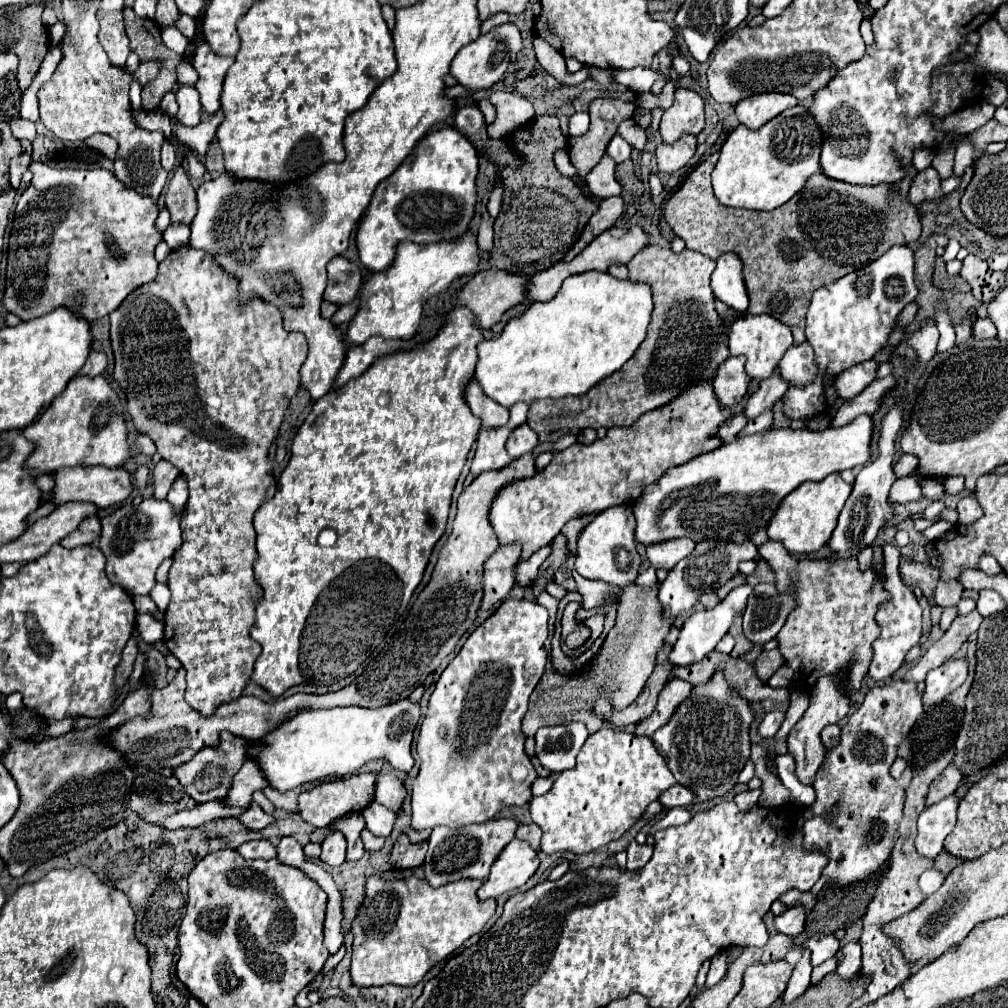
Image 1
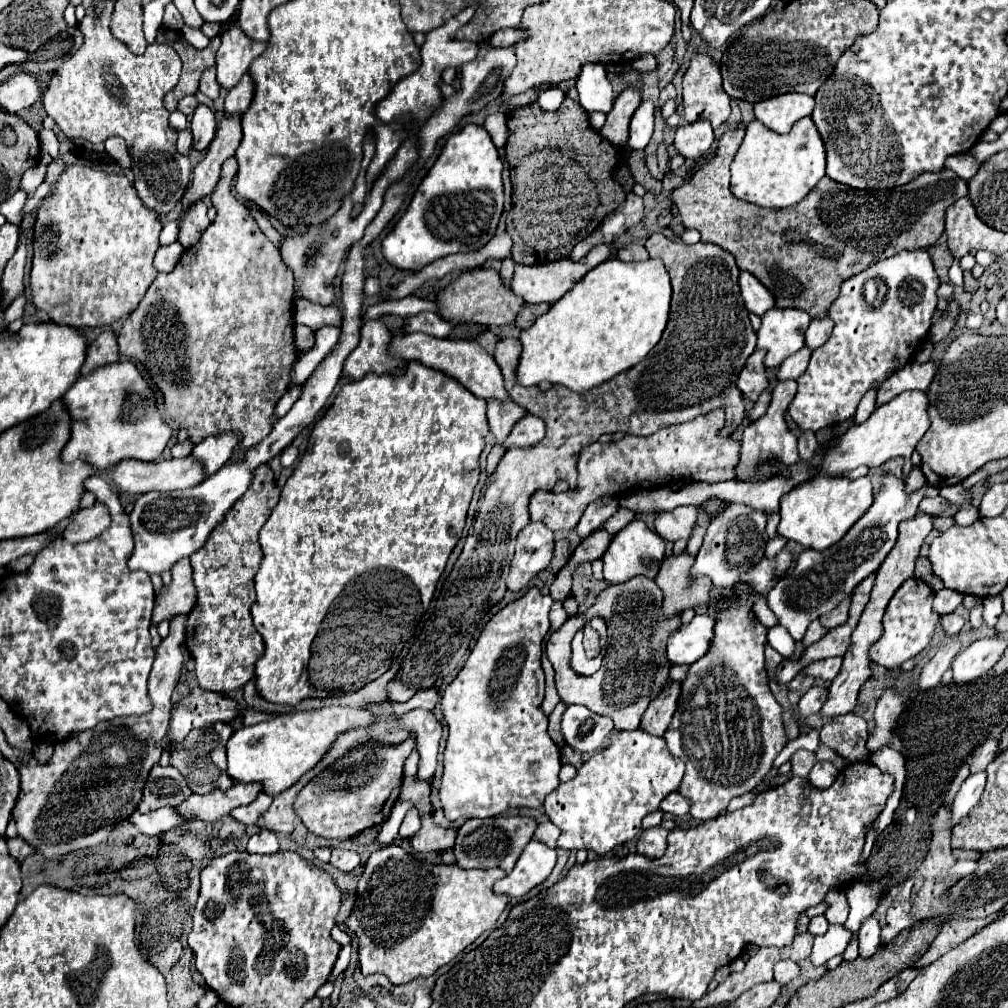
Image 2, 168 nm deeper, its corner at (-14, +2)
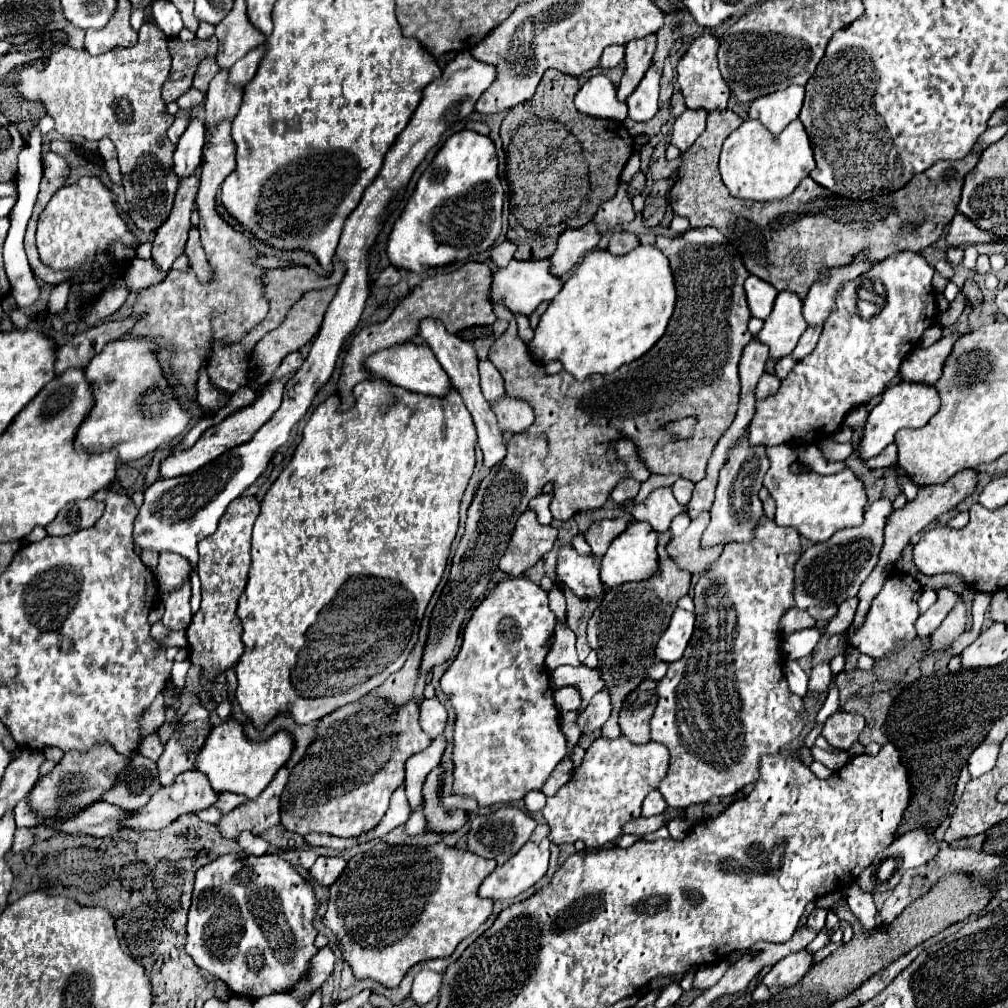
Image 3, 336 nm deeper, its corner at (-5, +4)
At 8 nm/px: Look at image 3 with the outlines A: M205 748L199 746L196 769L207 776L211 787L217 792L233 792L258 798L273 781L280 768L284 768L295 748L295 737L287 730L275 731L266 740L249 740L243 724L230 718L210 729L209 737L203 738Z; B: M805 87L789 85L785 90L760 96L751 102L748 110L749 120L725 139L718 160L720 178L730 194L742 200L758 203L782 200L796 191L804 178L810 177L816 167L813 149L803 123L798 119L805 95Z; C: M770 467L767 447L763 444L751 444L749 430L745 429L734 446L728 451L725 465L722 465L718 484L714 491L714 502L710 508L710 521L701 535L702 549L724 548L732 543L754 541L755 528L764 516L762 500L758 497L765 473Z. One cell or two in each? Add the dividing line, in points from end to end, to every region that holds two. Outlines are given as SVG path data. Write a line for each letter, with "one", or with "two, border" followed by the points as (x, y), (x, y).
A: one
B: two, border (750, 119), (757, 119), (772, 133), (776, 134), (793, 119), (797, 119)
C: one

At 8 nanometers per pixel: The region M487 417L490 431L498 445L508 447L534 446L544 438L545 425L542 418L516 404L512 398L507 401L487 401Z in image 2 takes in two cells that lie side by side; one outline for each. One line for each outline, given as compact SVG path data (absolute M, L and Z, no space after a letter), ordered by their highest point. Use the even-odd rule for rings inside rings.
M512 398L507 401L487 401L487 417L490 431L494 434L496 443L502 445L506 437L520 418L525 417L527 411L516 404Z
M527 413L525 417L520 418L518 423L506 437L503 442L505 448L508 447L525 447L534 446L544 438L545 425L542 418L534 414Z

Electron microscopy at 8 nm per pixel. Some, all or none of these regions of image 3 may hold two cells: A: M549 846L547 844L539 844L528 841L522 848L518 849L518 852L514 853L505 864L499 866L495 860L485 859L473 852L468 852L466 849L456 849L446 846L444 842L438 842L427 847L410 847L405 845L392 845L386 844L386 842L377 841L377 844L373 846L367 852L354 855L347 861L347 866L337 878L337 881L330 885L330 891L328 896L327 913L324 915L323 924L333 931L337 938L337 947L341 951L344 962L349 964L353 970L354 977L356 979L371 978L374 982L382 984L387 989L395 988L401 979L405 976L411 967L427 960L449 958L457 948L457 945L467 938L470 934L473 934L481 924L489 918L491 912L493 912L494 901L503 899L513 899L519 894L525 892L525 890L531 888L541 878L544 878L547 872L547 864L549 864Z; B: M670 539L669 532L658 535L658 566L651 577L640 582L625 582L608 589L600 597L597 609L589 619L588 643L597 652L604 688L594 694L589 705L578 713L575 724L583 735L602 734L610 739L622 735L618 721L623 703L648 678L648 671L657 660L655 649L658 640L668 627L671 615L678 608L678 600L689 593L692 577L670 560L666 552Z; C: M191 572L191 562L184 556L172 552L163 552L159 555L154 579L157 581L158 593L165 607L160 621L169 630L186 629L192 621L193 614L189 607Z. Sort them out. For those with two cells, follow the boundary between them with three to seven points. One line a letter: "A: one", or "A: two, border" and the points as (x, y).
A: two, border (498, 865), (482, 881), (477, 891), (482, 897), (489, 897), (493, 901)
B: two, border (602, 691), (605, 690), (609, 694), (611, 710), (601, 727), (601, 733)
C: two, border (188, 581), (181, 587), (171, 591), (161, 600)

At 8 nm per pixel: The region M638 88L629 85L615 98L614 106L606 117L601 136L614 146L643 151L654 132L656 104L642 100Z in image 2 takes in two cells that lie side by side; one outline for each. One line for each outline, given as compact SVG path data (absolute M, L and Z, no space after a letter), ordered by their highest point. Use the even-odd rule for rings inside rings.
M629 85L615 98L614 106L606 117L604 127L599 130L601 136L614 146L627 147L630 124L642 96L638 88Z
M642 100L630 124L630 135L627 147L631 151L643 151L652 138L654 132L654 121L656 104L652 100Z

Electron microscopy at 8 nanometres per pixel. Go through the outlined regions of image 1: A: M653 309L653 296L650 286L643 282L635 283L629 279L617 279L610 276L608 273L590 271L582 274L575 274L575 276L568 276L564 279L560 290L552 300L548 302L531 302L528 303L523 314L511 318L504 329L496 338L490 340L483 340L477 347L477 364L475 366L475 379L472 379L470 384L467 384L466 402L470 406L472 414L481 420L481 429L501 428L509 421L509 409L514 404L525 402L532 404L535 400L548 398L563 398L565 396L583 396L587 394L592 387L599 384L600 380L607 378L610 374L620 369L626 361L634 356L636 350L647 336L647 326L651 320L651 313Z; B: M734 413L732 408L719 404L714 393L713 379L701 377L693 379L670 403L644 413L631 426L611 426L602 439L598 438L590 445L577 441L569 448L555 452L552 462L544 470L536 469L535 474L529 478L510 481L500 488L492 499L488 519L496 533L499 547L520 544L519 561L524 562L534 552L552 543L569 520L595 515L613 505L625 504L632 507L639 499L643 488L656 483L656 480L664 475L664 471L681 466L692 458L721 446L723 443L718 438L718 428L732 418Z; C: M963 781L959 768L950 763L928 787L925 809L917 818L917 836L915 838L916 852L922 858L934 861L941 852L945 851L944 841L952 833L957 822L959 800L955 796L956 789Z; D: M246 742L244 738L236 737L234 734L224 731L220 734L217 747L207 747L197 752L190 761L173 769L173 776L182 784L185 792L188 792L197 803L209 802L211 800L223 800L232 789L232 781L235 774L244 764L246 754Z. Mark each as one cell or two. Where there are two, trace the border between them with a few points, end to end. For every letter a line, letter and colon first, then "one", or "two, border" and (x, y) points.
A: two, border (475, 378), (480, 389), (486, 395), (508, 409)
B: one
C: two, border (954, 795), (948, 795), (925, 807)
D: one

